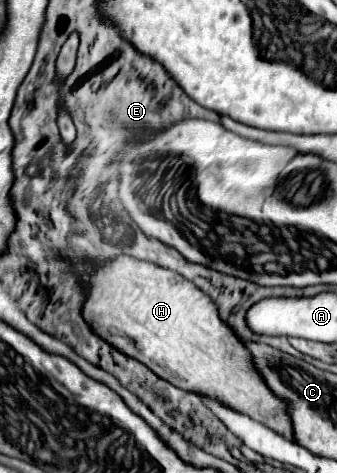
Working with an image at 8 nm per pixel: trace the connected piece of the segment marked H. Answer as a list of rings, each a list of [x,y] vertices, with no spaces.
[[[118,256],[116,260],[108,262],[98,270],[90,266],[78,266],[78,270],[82,272],[82,278],[88,284],[88,298],[82,308],[82,314],[86,316],[86,322],[92,324],[92,328],[104,340],[110,340],[110,344],[114,344],[118,350],[140,360],[154,374],[168,380],[176,388],[198,396],[214,398],[220,404],[226,404],[228,408],[252,420],[258,420],[260,424],[272,428],[286,440],[294,442],[294,428],[290,424],[288,400],[270,392],[248,348],[244,348],[244,344],[240,344],[234,332],[230,332],[230,328],[222,324],[222,320],[218,320],[218,312],[214,312],[214,304],[210,304],[210,298],[202,294],[200,288],[194,288],[194,284],[178,276],[178,272],[166,270],[150,262],[134,260],[130,256]]]

